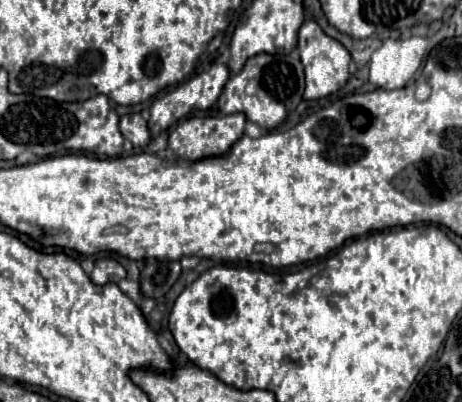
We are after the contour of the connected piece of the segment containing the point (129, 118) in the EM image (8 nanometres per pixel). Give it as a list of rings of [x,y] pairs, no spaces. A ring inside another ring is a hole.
[[[140,113],[120,117],[120,131],[134,147],[146,147],[150,141],[146,119]]]

